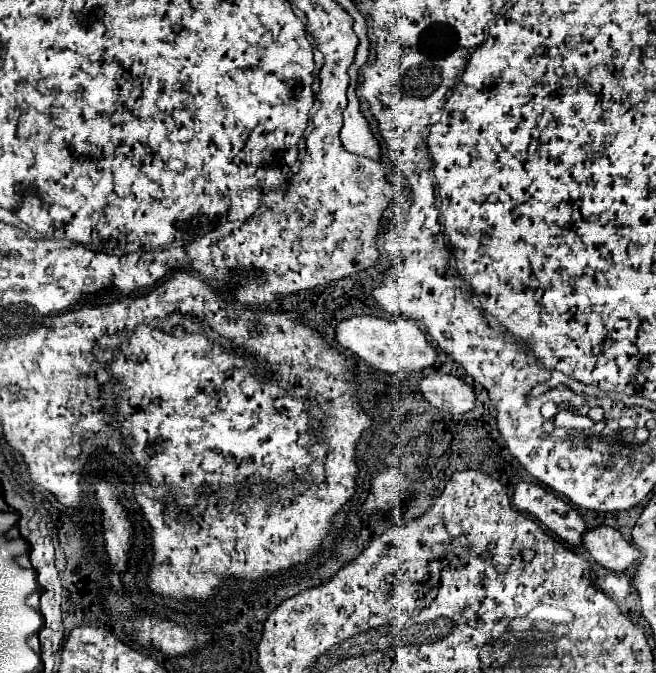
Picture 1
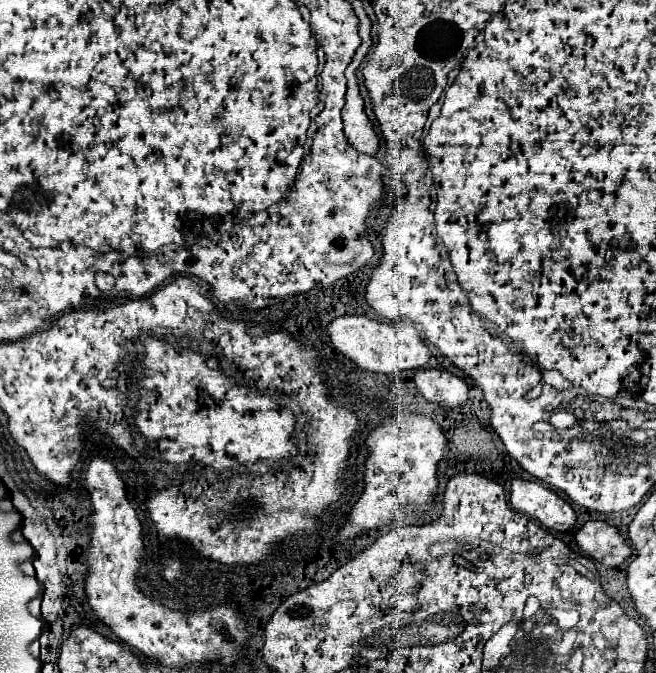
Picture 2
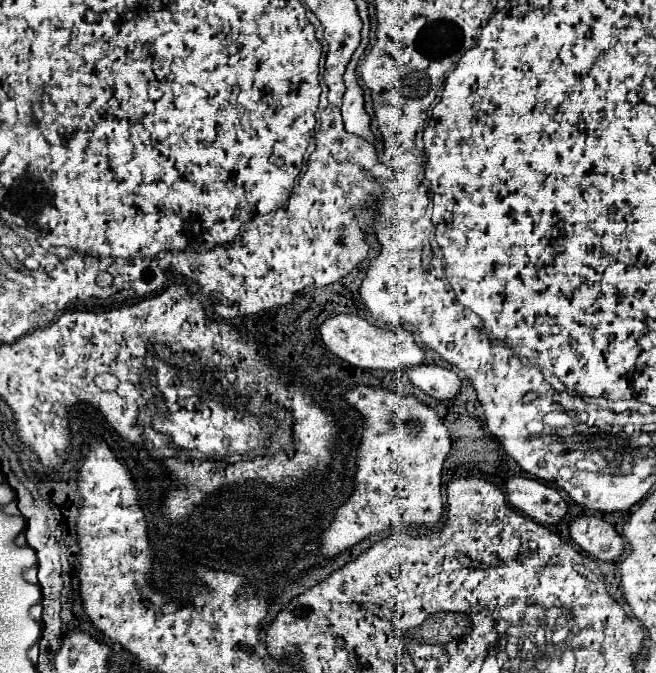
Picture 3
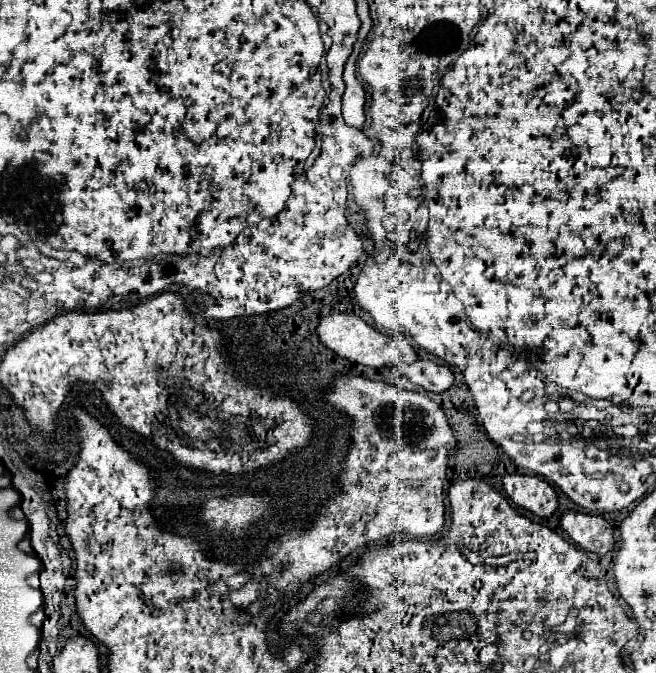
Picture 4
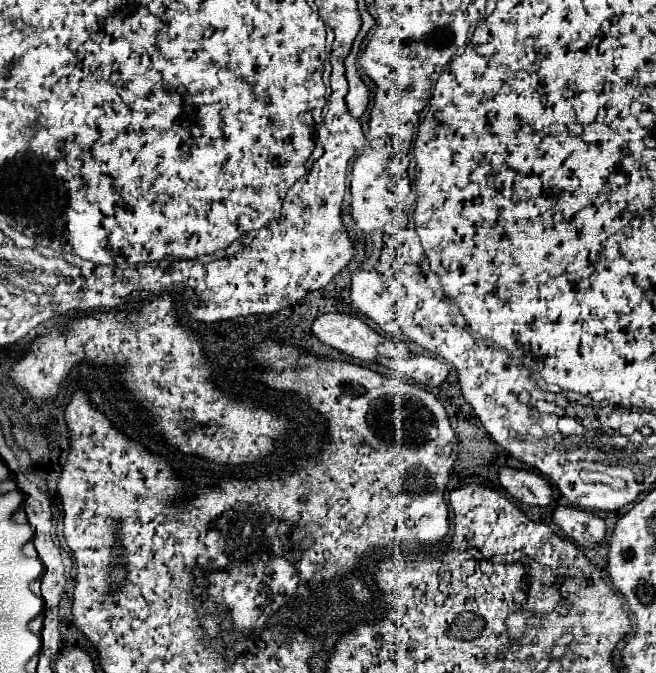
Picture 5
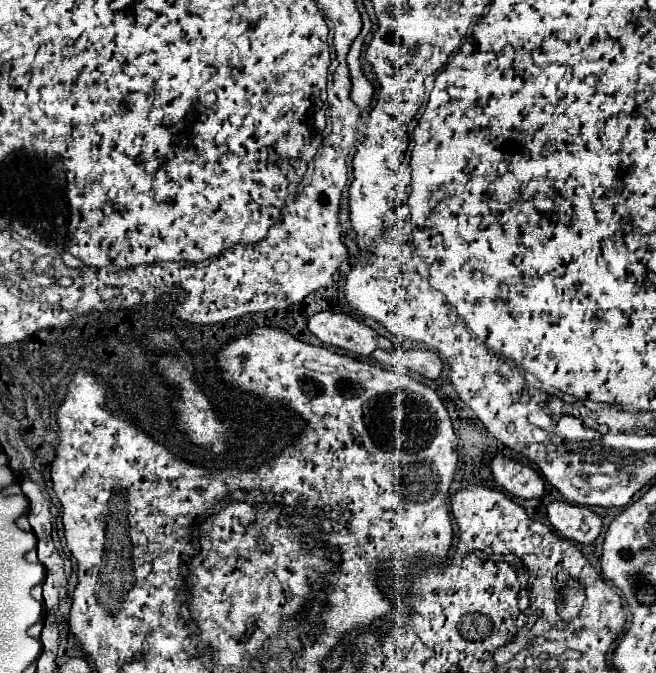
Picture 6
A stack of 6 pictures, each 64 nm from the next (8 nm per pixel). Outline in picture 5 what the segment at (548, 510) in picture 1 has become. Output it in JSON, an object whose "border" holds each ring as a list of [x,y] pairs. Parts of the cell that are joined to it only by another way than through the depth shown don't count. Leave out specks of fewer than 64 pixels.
{"border":[[[502,466],[498,470],[498,482],[510,496],[518,498],[524,504],[548,506],[552,502],[550,482],[532,470]]]}

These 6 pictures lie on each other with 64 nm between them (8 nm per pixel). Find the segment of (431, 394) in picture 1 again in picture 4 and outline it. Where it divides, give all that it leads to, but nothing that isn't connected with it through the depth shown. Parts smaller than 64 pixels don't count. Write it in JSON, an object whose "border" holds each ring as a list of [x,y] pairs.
{"border":[[[416,360],[412,364],[396,364],[392,368],[396,368],[398,374],[412,380],[412,384],[418,384],[424,390],[432,390],[432,392],[448,390],[454,380],[452,370],[448,366],[436,364],[432,360]]]}

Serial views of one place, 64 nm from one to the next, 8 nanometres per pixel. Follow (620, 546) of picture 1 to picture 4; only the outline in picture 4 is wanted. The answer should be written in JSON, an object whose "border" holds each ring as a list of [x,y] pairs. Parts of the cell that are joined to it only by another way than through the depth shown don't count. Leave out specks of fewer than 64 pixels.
{"border":[[[566,510],[560,516],[560,524],[562,524],[562,530],[566,530],[568,536],[586,552],[604,556],[614,550],[612,526],[602,516]]]}

